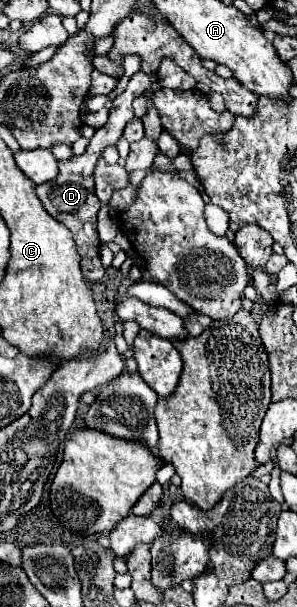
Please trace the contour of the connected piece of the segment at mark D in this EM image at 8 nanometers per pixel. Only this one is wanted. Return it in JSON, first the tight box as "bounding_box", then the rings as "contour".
{"bounding_box":[36,71,156,279],"contour":[[[140,71],[136,75],[132,75],[128,87],[124,93],[120,93],[116,99],[114,99],[114,105],[110,109],[110,117],[108,117],[108,123],[104,127],[100,127],[94,137],[90,139],[88,143],[88,149],[84,151],[84,155],[80,157],[72,157],[68,161],[60,161],[58,163],[58,179],[54,181],[48,181],[44,185],[38,185],[36,187],[36,195],[38,199],[42,201],[44,209],[60,223],[64,223],[72,235],[74,235],[74,241],[76,241],[76,247],[78,247],[78,255],[80,255],[80,267],[82,267],[82,273],[86,279],[90,277],[102,277],[104,275],[104,267],[100,263],[100,239],[98,239],[98,231],[96,231],[96,215],[100,211],[100,201],[94,193],[94,179],[92,179],[92,171],[94,171],[94,165],[98,161],[98,157],[102,155],[104,147],[108,145],[116,145],[118,137],[122,135],[126,123],[130,119],[134,119],[134,111],[132,111],[132,101],[142,95],[146,89],[150,89],[150,85],[156,81],[156,75],[142,75]]]}

